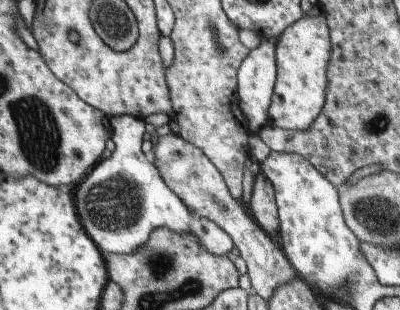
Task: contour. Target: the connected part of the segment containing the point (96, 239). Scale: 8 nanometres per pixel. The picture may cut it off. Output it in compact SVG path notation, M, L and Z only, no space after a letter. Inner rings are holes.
M119 115L109 118L111 136L114 142L114 150L106 159L101 158L88 171L80 181L78 189L73 194L73 202L84 231L93 241L93 244L104 254L128 254L143 248L148 241L149 233L156 228L166 228L175 234L187 234L196 238L208 253L213 256L225 256L232 249L233 243L228 234L220 225L212 223L209 219L197 216L191 212L176 194L168 189L168 186L158 175L152 162L148 162L140 150L142 135L144 135L144 121L137 117Z

